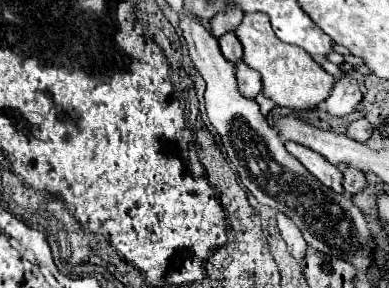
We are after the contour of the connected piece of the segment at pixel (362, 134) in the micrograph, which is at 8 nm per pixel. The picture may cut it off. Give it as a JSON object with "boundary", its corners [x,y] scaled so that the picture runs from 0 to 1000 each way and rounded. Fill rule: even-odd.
{"boundary":[[[925,410],[925,417],[915,417],[915,424],[905,424],[905,431],[895,438],[889,472],[910,479],[910,486],[920,486],[920,493],[941,493],[941,486],[956,472],[956,438],[951,438],[951,424],[946,424],[941,410]]]}

